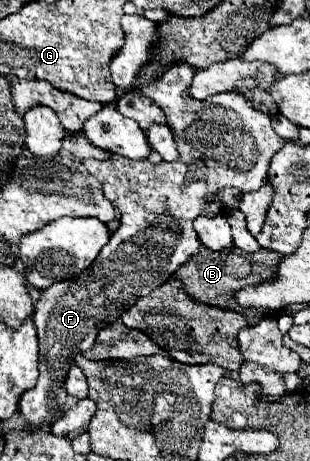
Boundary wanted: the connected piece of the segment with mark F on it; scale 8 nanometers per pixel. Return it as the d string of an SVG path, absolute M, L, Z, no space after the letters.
M173 64L157 82L141 88L145 96L153 98L159 104L169 120L169 128L173 130L175 142L179 146L177 162L161 162L157 166L151 166L149 160L129 160L119 154L111 154L111 160L105 162L83 160L89 174L93 174L101 182L105 198L121 210L121 226L111 234L111 240L99 252L97 262L85 268L85 272L81 272L77 278L57 282L51 288L43 290L35 304L37 318L33 312L33 322L39 336L39 380L37 386L33 390L27 390L19 402L19 412L27 422L25 430L29 432L39 430L43 424L51 426L53 420L63 416L57 412L63 412L63 406L67 402L63 382L73 364L73 356L77 352L83 352L85 348L93 348L99 330L113 324L125 310L129 310L133 306L133 300L147 296L157 286L171 280L179 266L199 252L201 242L199 236L195 236L193 220L197 216L213 218L223 214L223 204L217 198L217 192L221 188L239 188L245 194L261 188L261 184L267 180L267 168L273 154L279 152L285 144L285 140L275 134L271 116L255 110L243 92L223 92L211 96L209 100L195 100L193 96L189 96L187 88L191 84L191 72L193 70L185 64Z

